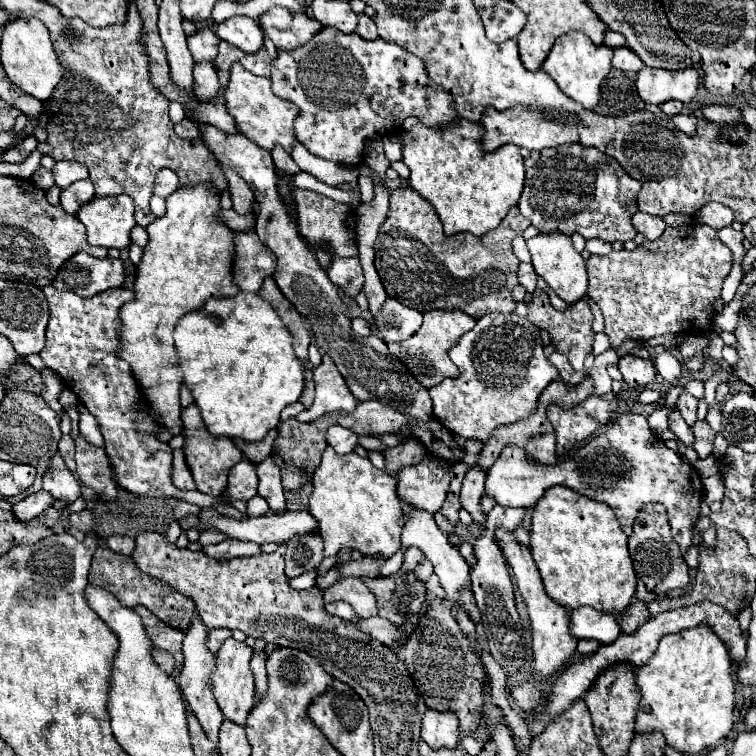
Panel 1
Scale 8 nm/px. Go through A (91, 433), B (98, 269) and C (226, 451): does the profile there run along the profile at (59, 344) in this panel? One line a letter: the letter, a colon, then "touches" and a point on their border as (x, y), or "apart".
A: touches (95, 419)
B: touches (80, 295)
C: touches (207, 493)

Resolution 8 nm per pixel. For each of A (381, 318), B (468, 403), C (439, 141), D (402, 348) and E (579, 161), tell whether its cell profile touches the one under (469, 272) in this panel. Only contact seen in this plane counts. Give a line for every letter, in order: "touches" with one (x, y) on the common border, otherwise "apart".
A: touches (406, 305)
B: touches (495, 311)
C: touches (442, 223)
D: touches (452, 309)
E: touches (523, 215)

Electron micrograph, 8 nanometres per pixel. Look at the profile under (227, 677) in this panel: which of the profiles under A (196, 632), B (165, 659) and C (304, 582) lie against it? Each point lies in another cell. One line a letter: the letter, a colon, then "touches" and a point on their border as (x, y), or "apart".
A: touches (211, 689)
B: apart
C: apart

